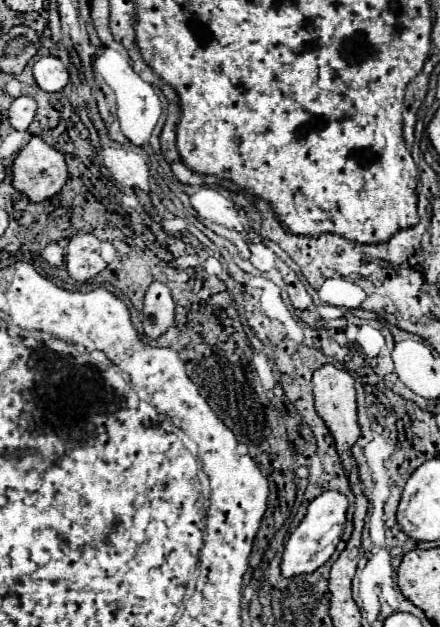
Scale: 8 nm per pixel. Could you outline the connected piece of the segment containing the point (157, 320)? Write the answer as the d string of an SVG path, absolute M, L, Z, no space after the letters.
M152 282L142 308L142 326L144 334L150 340L162 336L174 324L174 300L170 290L162 282Z

